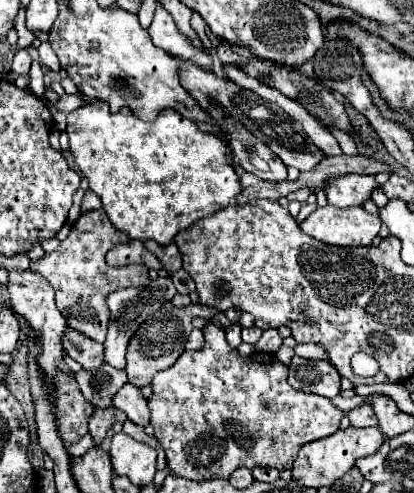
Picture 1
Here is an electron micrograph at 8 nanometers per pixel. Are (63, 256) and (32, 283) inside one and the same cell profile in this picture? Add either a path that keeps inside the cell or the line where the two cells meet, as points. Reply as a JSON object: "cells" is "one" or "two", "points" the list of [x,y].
{"cells":"two","points":[[29,270],[39,273],[54,288],[56,307],[66,318],[69,328]]}

